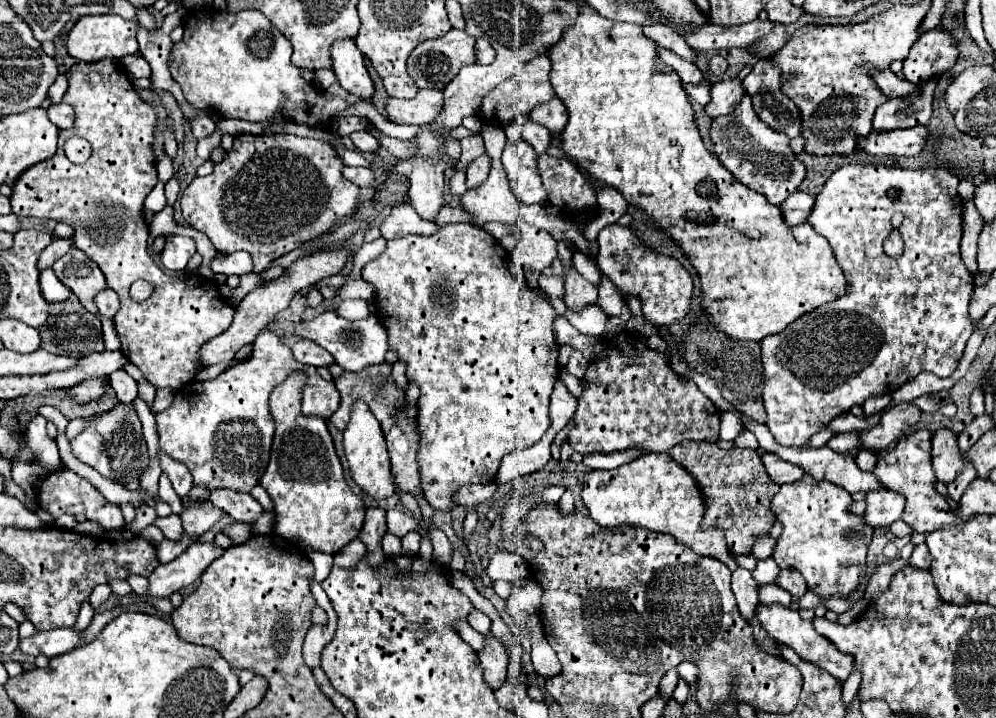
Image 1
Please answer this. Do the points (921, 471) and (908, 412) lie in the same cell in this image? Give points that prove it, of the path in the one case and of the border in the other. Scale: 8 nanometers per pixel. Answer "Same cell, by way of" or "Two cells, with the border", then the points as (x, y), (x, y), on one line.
Two cells, with the border (876, 452), (891, 449), (905, 433), (911, 430)

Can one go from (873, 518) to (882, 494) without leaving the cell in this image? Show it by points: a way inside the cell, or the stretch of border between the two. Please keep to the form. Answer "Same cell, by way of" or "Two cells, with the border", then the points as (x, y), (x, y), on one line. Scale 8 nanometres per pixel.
Same cell, by way of (874, 506)

